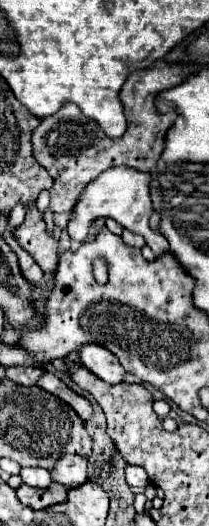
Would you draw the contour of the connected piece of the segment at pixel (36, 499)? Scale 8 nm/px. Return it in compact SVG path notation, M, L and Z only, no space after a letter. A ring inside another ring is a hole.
M22 484L18 490L18 500L26 506L32 506L36 510L42 510L42 508L48 508L52 504L62 504L62 500L66 500L66 492L68 488L62 486L62 484L52 484L50 488L32 488L32 486L26 486Z

